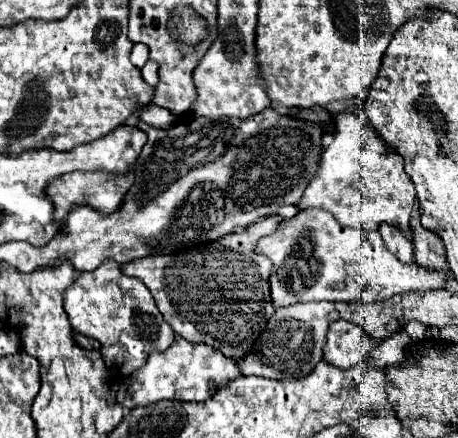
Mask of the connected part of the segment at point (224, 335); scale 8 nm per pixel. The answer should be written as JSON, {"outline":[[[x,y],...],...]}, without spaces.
{"outline":[[[268,217],[252,223],[244,233],[230,233],[218,241],[188,247],[172,255],[142,257],[122,265],[122,271],[148,287],[156,307],[176,335],[190,343],[210,345],[226,357],[240,361],[266,327],[264,313],[274,313],[270,299],[270,271],[274,265],[266,255],[256,253],[254,247],[258,239],[274,233],[284,221],[288,217]]]}

